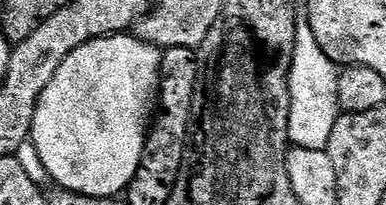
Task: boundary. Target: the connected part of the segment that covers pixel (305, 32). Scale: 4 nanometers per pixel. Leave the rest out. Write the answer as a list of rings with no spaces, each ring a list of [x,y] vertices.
[[[296,18],[295,28],[297,37],[289,73],[291,108],[287,138],[294,146],[321,151],[326,148],[329,133],[333,133],[333,125],[341,114],[337,101],[340,68],[324,53],[321,45],[317,45],[317,37],[313,37],[313,29],[308,25],[306,18]]]

